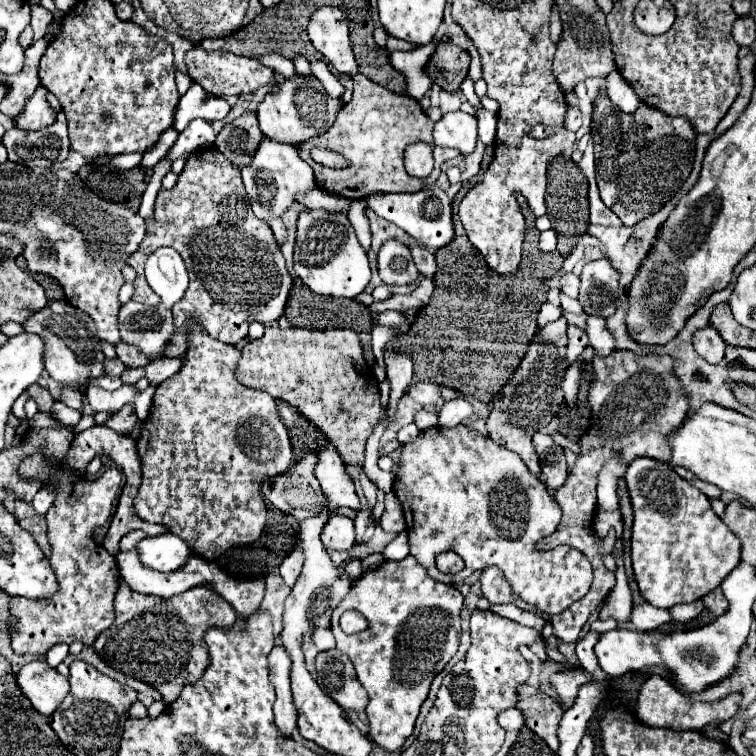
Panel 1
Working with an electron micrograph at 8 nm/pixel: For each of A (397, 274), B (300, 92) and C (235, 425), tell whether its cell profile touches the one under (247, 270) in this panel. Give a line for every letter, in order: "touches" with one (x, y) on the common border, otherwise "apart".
A: apart
B: apart
C: touches (207, 333)

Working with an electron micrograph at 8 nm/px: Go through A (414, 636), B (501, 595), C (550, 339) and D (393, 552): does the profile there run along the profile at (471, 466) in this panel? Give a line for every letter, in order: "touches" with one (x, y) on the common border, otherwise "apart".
A: touches (424, 568)
B: touches (501, 571)
C: touches (516, 454)
D: touches (408, 541)

